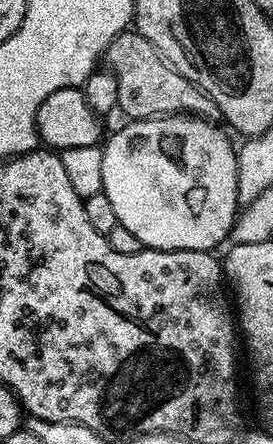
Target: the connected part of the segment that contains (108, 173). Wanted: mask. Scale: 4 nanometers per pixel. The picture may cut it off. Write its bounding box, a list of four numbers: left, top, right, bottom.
[102,115,238,250]

